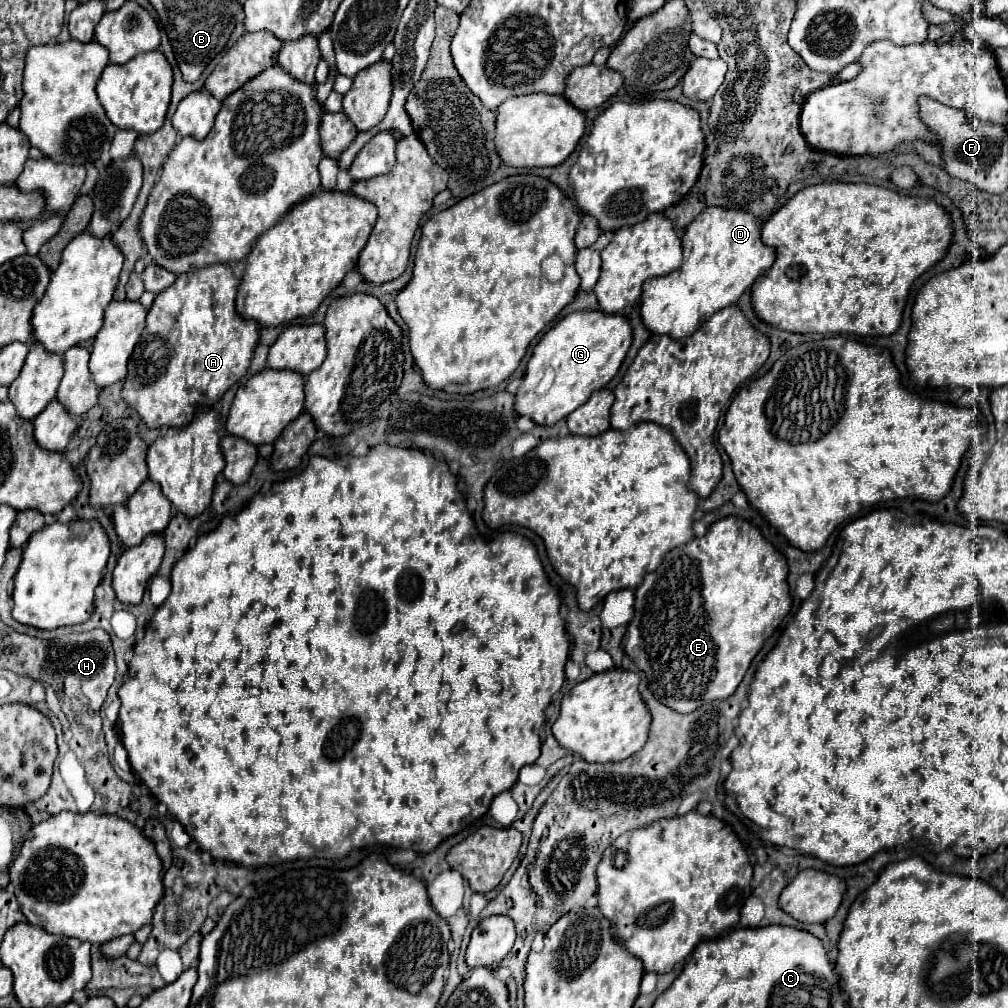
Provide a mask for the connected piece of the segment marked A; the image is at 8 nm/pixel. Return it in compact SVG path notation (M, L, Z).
M211 264L203 270L179 274L169 288L155 296L147 314L147 326L129 360L129 372L123 386L125 402L149 428L189 424L197 406L213 406L247 372L259 342L259 324L235 312L239 282L241 278L233 274L229 264Z

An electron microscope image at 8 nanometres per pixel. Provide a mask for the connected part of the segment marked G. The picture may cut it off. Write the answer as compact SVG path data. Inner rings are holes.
M591 310L565 316L535 346L527 364L525 380L515 394L515 412L545 426L553 426L561 418L567 418L575 408L587 402L593 390L603 388L617 374L631 342L633 328L623 314ZM543 378L553 380L551 384L545 384L545 390L541 392L539 384Z

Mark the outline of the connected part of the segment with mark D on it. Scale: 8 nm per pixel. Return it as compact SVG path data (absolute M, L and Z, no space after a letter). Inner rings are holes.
M709 206L683 234L681 266L643 284L641 316L645 326L653 334L669 334L675 340L691 336L715 312L735 304L775 258L775 248L761 242L761 222L757 216L737 208Z

